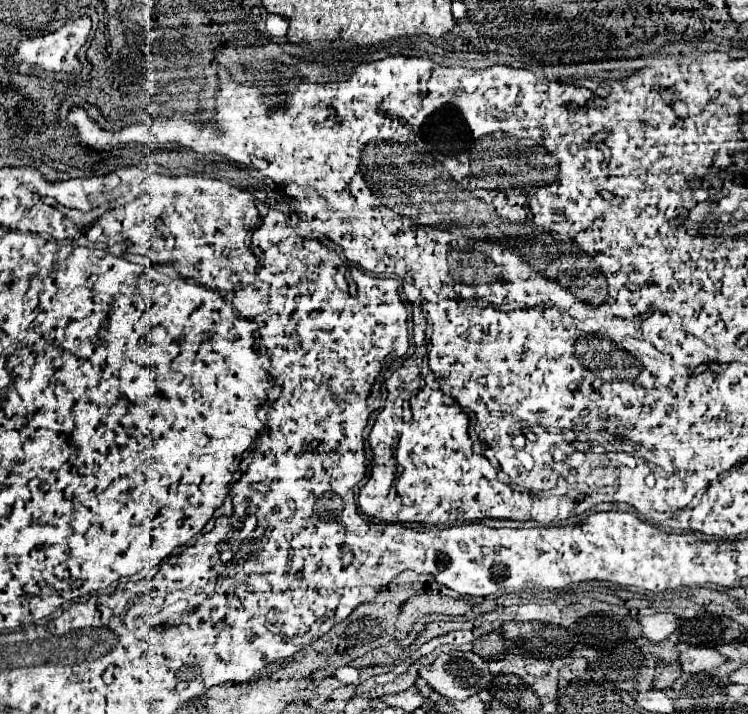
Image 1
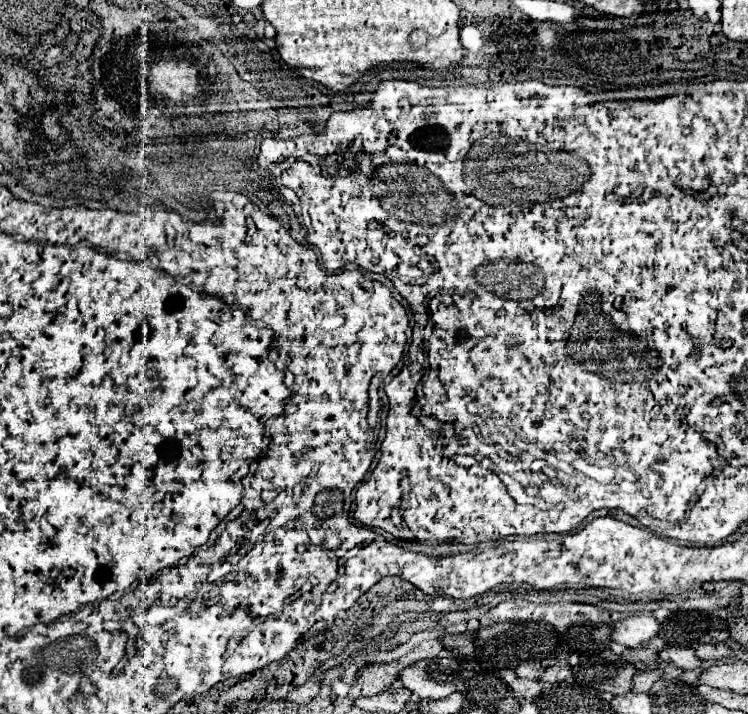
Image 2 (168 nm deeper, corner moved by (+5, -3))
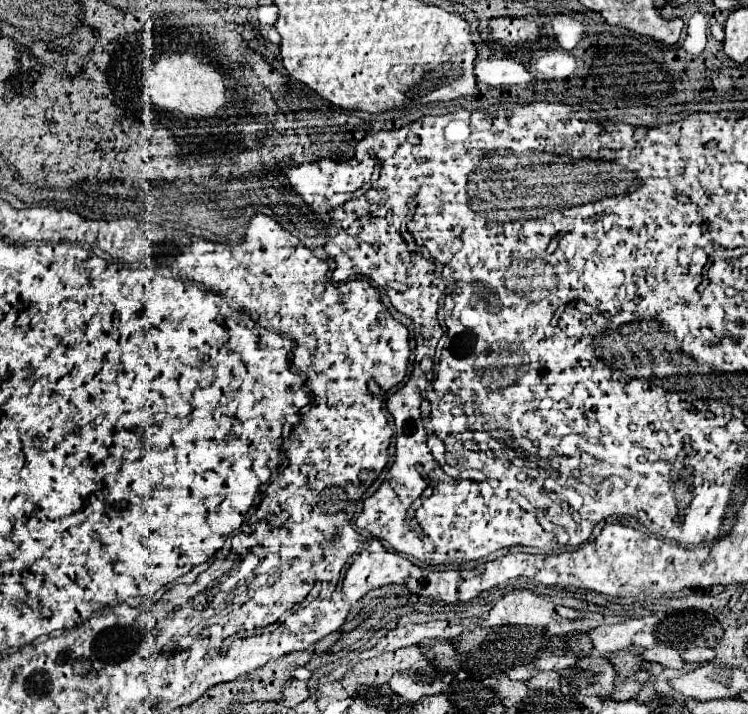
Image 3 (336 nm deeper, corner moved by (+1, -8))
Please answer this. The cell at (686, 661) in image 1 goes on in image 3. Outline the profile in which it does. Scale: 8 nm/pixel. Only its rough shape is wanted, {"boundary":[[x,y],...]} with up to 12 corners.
{"boundary":[[649,647],[641,653],[671,669],[683,669],[683,659],[675,647]]}

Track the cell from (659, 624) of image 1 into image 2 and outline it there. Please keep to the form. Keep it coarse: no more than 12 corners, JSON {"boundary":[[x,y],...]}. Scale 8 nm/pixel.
{"boundary":[[653,616],[617,622],[613,640],[637,648],[655,638],[661,624]]}

